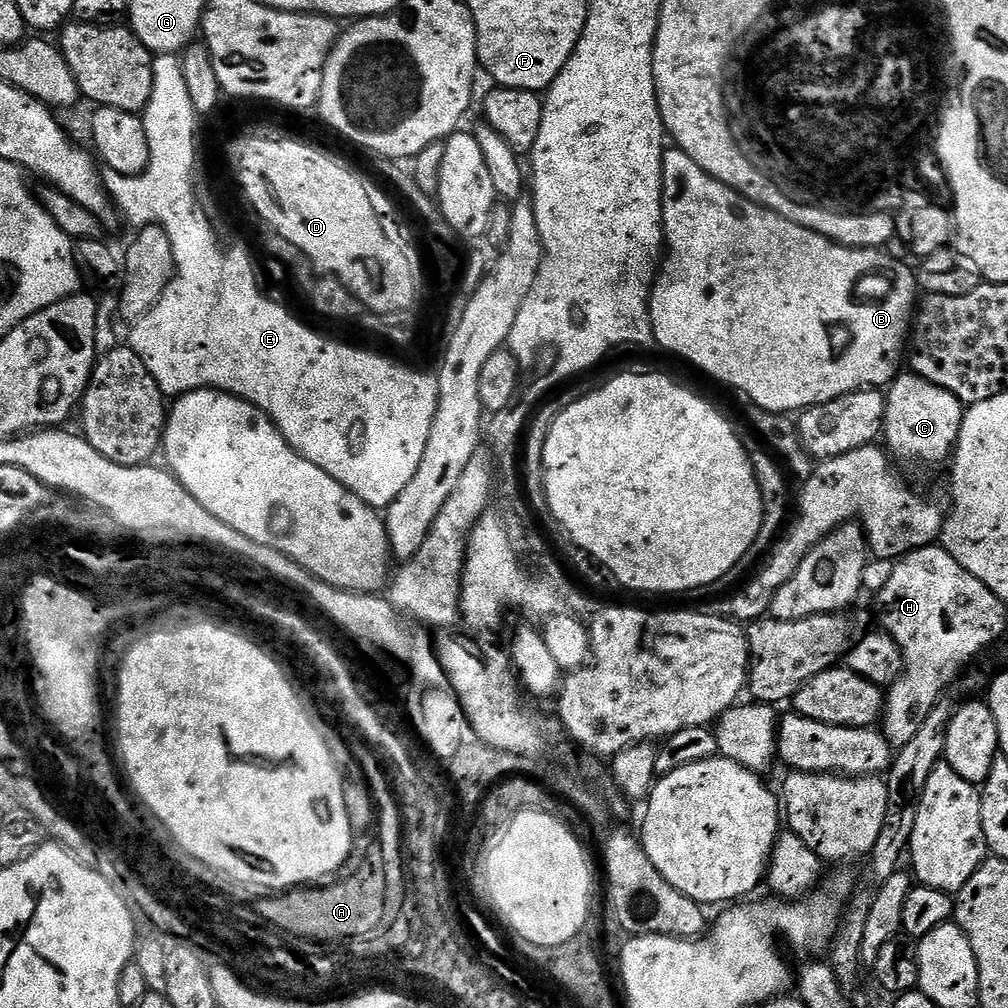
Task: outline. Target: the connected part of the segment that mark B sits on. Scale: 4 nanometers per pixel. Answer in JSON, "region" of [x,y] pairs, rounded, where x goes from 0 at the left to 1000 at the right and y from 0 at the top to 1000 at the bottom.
{"region":[[[664,146],[657,161],[657,216],[659,217],[659,241],[661,253],[653,267],[650,282],[647,284],[645,309],[647,311],[647,331],[650,340],[656,341],[663,349],[684,357],[690,365],[695,365],[702,373],[739,389],[752,405],[765,409],[790,411],[809,401],[818,401],[827,395],[837,393],[840,389],[851,389],[854,385],[872,386],[889,376],[894,368],[893,352],[898,352],[899,338],[903,333],[903,322],[911,305],[911,274],[893,258],[880,254],[880,249],[871,246],[840,246],[828,242],[823,236],[808,228],[800,228],[784,216],[776,216],[763,206],[742,198],[724,185],[712,181],[685,153],[676,147]]]}

